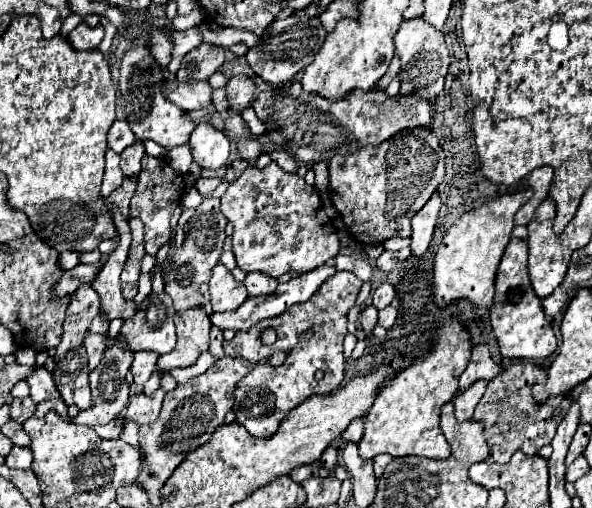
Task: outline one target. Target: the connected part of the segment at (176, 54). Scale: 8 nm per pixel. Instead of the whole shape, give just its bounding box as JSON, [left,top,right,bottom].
[164,27,203,73]

